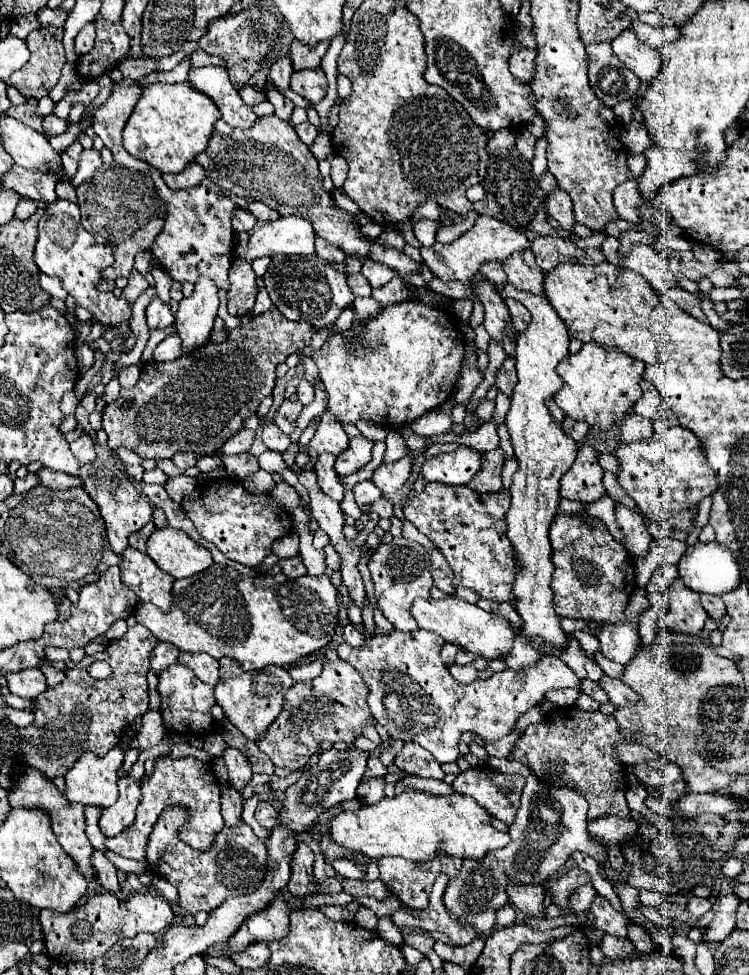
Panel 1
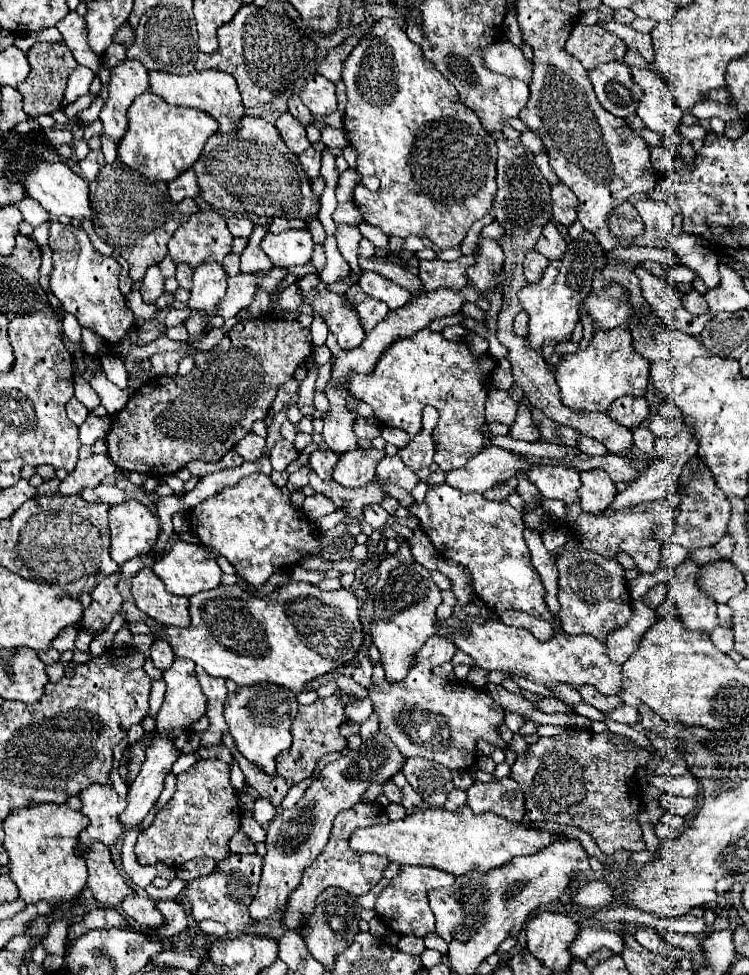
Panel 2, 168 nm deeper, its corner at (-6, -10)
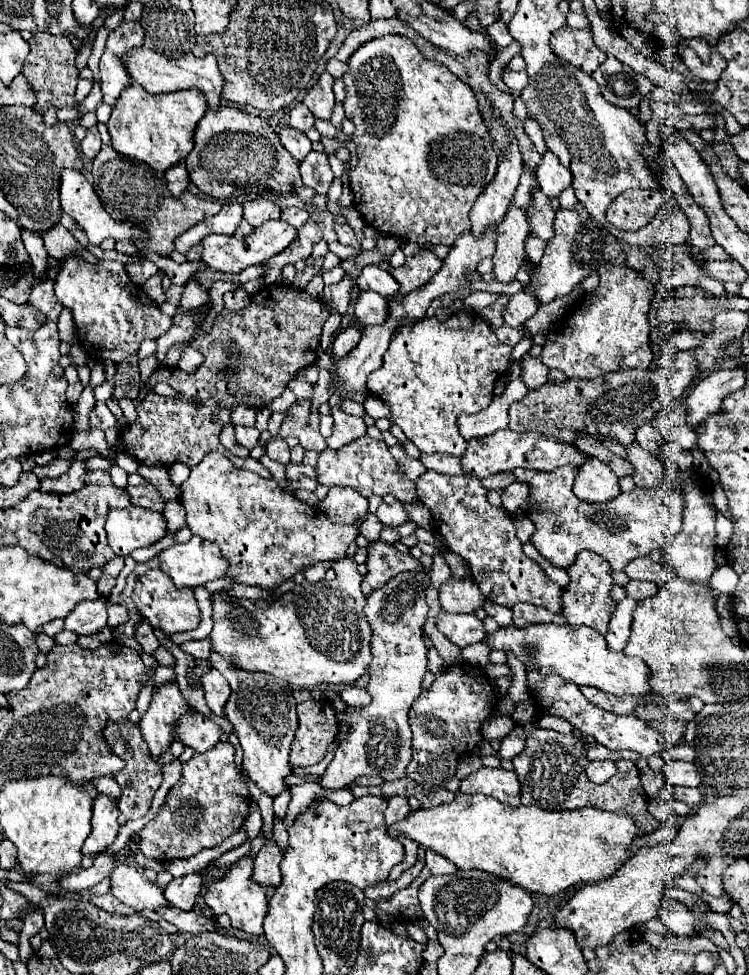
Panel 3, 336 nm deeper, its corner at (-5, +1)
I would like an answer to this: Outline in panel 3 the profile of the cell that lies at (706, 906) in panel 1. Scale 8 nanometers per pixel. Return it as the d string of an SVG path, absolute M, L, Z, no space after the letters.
M665 898L661 902L661 908L657 912L657 918L669 928L671 934L675 936L681 936L681 938L687 938L687 936L693 936L695 930L693 930L693 920L695 916L687 910L685 904L677 902L677 900L669 900Z

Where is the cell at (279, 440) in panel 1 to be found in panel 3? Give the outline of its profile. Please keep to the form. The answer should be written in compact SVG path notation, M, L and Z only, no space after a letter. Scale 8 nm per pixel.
M273 440L267 446L267 456L279 464L289 464L289 446L285 440Z

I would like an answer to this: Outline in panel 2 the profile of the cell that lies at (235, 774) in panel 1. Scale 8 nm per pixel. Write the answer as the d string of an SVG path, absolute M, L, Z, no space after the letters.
M218 745L218 747L208 747L208 749L200 749L200 757L202 759L222 759L224 763L232 765L232 753L226 745Z

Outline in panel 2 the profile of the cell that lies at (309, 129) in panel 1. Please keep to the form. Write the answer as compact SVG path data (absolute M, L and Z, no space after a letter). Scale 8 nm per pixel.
M308 147L298 159L300 159L304 171L308 173L308 177L316 179L318 173L320 173L320 153L314 147Z

